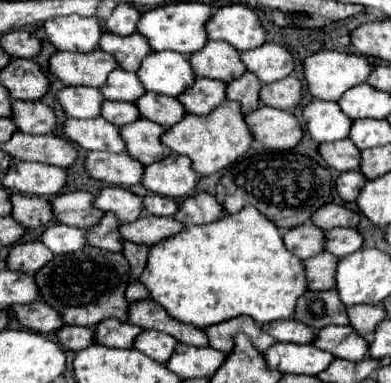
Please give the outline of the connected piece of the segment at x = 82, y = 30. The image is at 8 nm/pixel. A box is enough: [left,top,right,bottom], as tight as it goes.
[42,17,102,51]

